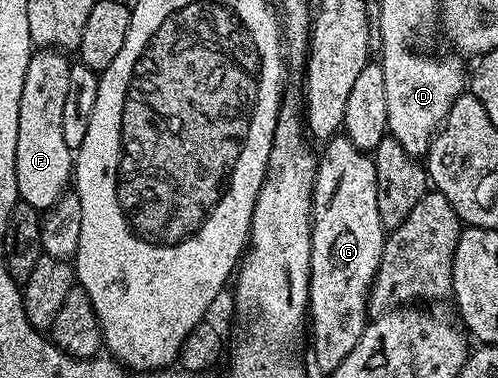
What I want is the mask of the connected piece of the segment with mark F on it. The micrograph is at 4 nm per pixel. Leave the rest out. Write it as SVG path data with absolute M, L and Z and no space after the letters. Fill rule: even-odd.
M36 52L31 55L25 72L24 89L20 94L20 114L17 116L16 174L17 192L21 201L36 208L47 210L55 205L69 185L74 156L62 134L62 114L68 96L71 63L60 52Z

